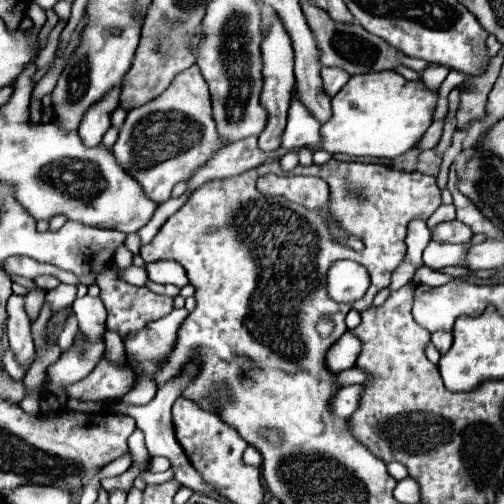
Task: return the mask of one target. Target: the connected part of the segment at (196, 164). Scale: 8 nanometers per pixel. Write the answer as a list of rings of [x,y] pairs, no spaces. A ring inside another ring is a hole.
[[[196,66],[174,76],[172,84],[154,100],[130,108],[120,136],[112,148],[116,160],[130,172],[154,202],[170,198],[176,182],[186,182],[198,168],[224,148],[210,112],[210,94]]]

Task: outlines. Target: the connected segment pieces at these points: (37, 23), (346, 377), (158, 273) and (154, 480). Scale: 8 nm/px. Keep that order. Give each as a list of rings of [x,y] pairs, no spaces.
[[[34,2],[30,4],[30,8],[28,8],[28,18],[32,18],[32,22],[34,22],[34,26],[30,28],[30,32],[34,34],[36,30],[40,30],[42,28],[42,24],[46,22],[46,14],[44,14],[44,10],[42,8],[38,8]]]
[[[354,366],[353,368],[338,373],[334,381],[340,384],[340,387],[344,387],[352,384],[363,384],[368,379],[369,376],[366,373]]]
[[[174,260],[150,262],[150,264],[146,264],[146,272],[148,272],[150,280],[158,282],[158,284],[174,284],[174,286],[180,286],[180,288],[188,284],[186,270]]]
[[[171,468],[161,473],[151,473],[147,470],[145,472],[140,473],[139,477],[141,477],[146,484],[160,484],[173,479],[174,471]]]

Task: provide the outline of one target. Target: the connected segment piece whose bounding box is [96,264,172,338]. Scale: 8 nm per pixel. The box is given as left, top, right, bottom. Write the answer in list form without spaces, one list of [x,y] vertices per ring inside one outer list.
[[[108,264],[96,276],[96,284],[100,286],[100,300],[104,302],[104,306],[108,310],[106,328],[112,330],[112,332],[118,332],[122,338],[144,330],[150,322],[160,320],[160,318],[164,318],[172,312],[172,298],[170,296],[160,296],[160,294],[154,294],[152,290],[148,290],[146,286],[138,288],[138,286],[124,282],[120,278],[120,268],[114,266],[114,264]]]

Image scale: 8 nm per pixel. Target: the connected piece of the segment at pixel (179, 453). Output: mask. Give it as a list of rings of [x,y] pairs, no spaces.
[[[186,364],[178,376],[174,376],[172,380],[168,380],[166,384],[162,384],[156,392],[156,398],[146,404],[146,406],[132,406],[132,404],[126,404],[122,400],[114,400],[114,402],[108,402],[108,406],[116,412],[122,412],[126,416],[132,416],[138,424],[138,428],[144,432],[146,436],[146,448],[148,448],[148,454],[150,456],[166,456],[170,462],[172,462],[172,468],[176,470],[176,480],[182,484],[182,486],[188,486],[192,488],[194,492],[200,492],[200,494],[212,494],[212,484],[208,484],[206,480],[202,480],[200,472],[194,472],[194,468],[188,464],[188,458],[182,450],[182,446],[178,444],[178,440],[174,438],[174,428],[172,428],[172,418],[170,418],[170,408],[174,404],[176,398],[182,396],[182,392],[186,390],[186,386],[196,378],[198,374],[198,364]]]

